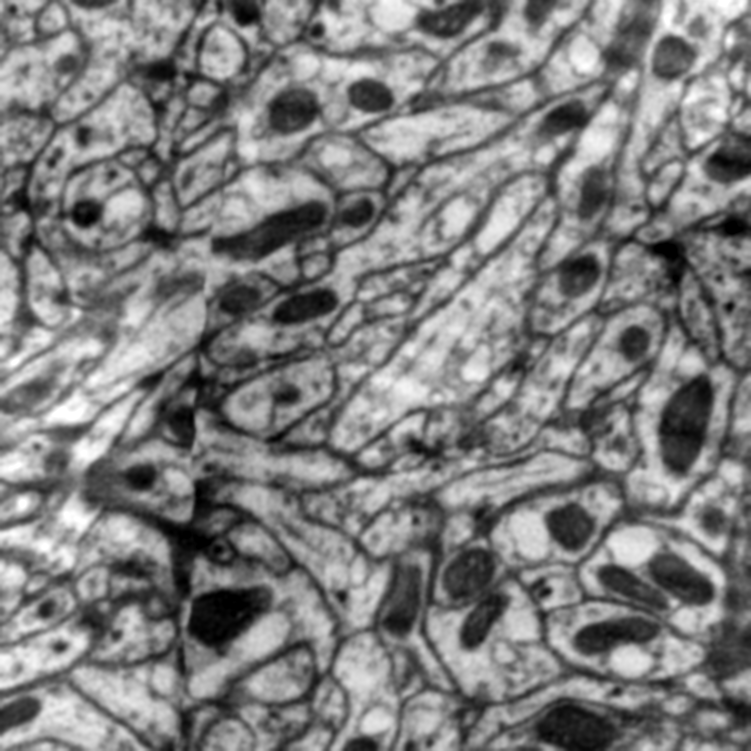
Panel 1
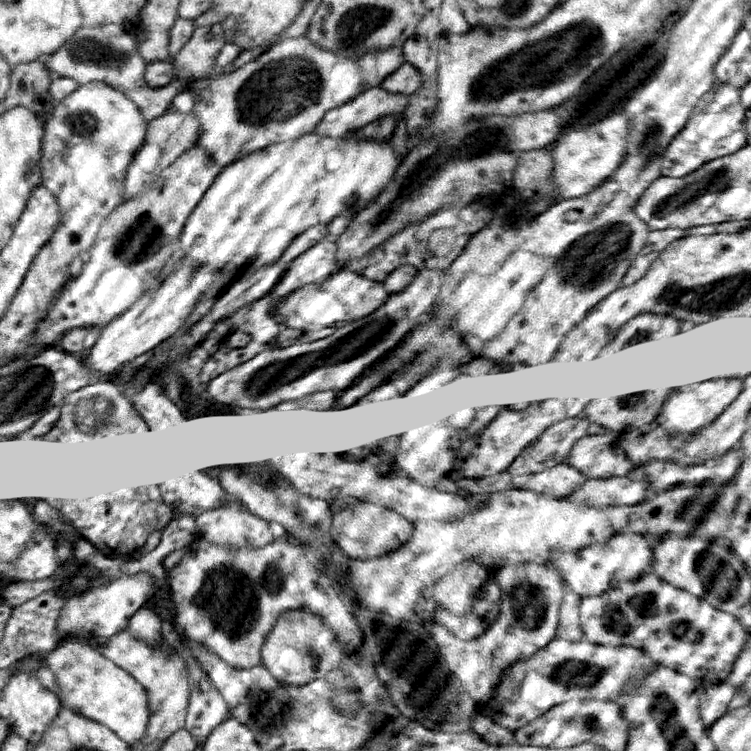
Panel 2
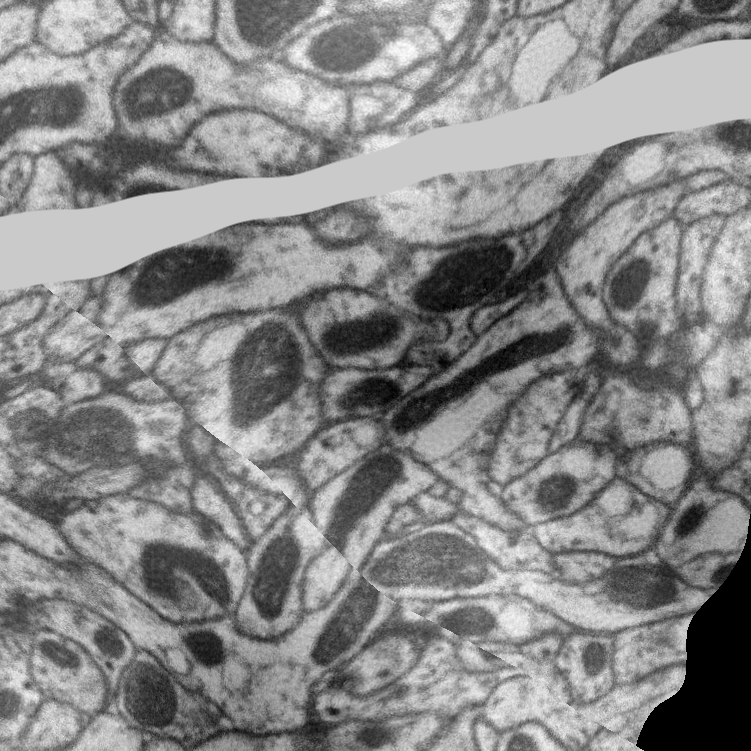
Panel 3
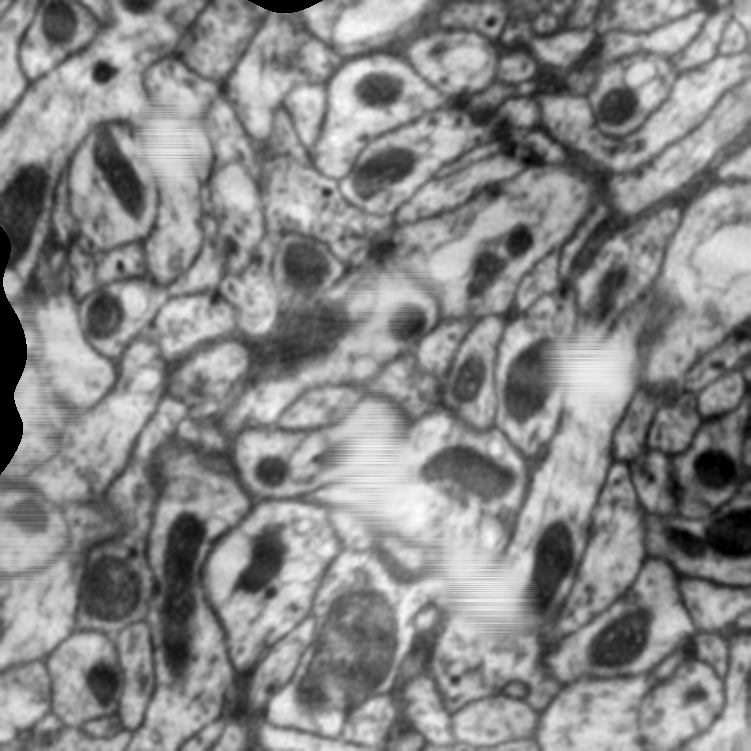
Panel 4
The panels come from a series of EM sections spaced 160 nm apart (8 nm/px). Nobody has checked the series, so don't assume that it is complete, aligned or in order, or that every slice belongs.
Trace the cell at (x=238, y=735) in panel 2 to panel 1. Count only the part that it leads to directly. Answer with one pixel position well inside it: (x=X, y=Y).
(x=229, y=749)

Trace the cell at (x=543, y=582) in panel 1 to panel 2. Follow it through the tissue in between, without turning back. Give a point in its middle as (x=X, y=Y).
(x=570, y=629)

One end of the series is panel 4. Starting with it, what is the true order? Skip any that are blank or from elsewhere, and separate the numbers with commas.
4, 3, 2, 1

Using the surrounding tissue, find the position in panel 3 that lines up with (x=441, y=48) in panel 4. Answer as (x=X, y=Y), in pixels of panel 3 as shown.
(x=683, y=487)

